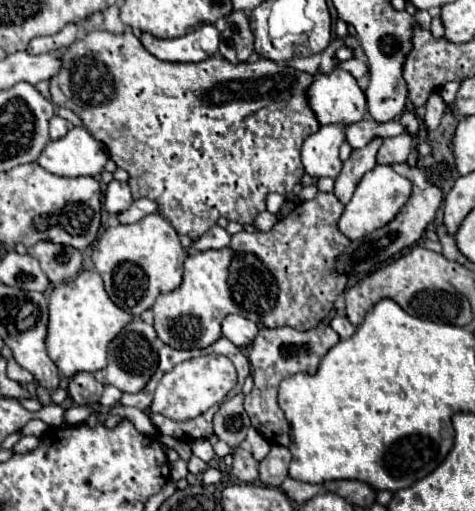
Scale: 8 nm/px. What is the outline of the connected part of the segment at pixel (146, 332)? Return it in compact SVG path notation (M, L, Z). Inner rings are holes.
M133 320L129 322L119 336L115 336L115 340L109 346L109 364L107 368L95 372L97 382L101 384L111 384L115 388L119 388L121 392L141 392L145 388L145 384L149 382L149 378L155 374L157 370L157 354L159 354L159 338L155 338L155 328L145 324L143 320Z

